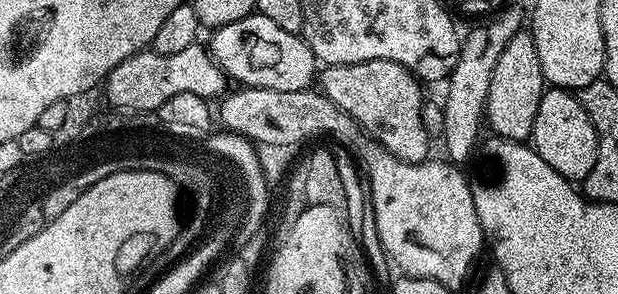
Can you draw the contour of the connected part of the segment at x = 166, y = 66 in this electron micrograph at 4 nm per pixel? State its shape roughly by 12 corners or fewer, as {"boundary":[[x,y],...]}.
{"boundary":[[208,46],[127,57],[104,102],[156,113],[179,93],[213,101],[227,76]]}

